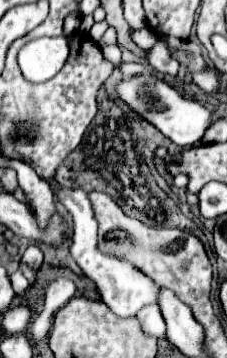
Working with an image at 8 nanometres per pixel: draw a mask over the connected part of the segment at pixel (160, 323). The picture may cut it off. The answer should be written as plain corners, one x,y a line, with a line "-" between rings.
149,305
145,309
141,309
137,313
137,319
141,323
141,331
147,335
147,337
153,337
153,339
161,339
165,337
165,321
163,321
163,315
159,311
157,305

